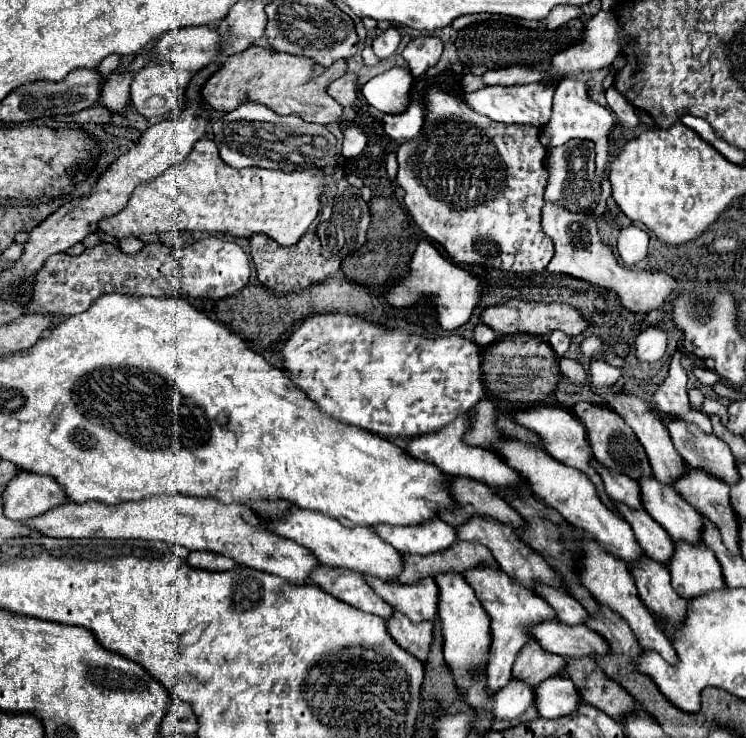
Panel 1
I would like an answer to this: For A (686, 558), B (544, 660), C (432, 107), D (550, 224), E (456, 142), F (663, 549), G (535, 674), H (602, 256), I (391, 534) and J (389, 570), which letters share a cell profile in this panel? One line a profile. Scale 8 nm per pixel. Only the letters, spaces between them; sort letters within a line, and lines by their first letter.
A
B G
C E
D H
F
I
J

